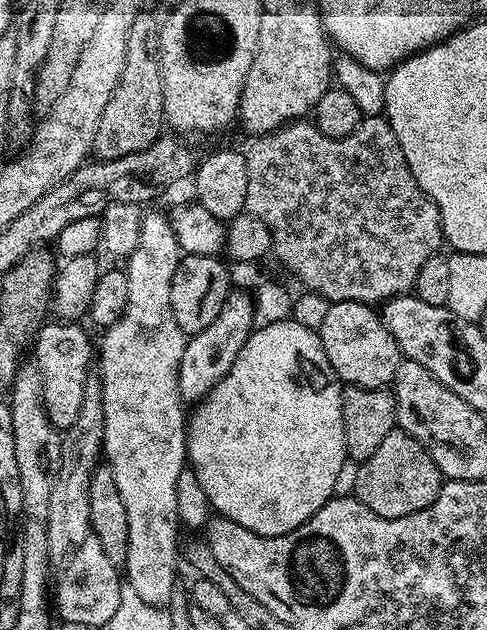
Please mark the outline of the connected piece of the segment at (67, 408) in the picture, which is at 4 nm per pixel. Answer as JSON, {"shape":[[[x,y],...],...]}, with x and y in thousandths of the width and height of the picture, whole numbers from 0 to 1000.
{"shape":[[[127,506],[107,508],[103,513],[90,514],[86,521],[70,530],[68,554],[72,548],[70,578],[78,579],[84,589],[84,602],[88,603],[88,644],[97,648],[97,657],[113,679],[123,684],[136,684],[146,679],[146,673],[158,665],[158,659],[166,652],[166,640],[175,627],[175,614],[183,603],[179,584],[191,579],[191,548],[187,554],[187,535],[168,522],[168,514],[148,513]]]}

